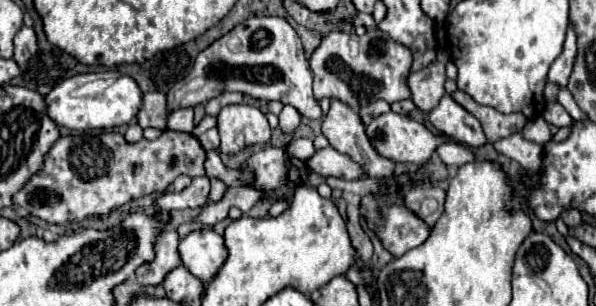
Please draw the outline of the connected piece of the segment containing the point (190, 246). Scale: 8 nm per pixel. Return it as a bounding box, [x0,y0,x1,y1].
[180,228,228,282]

